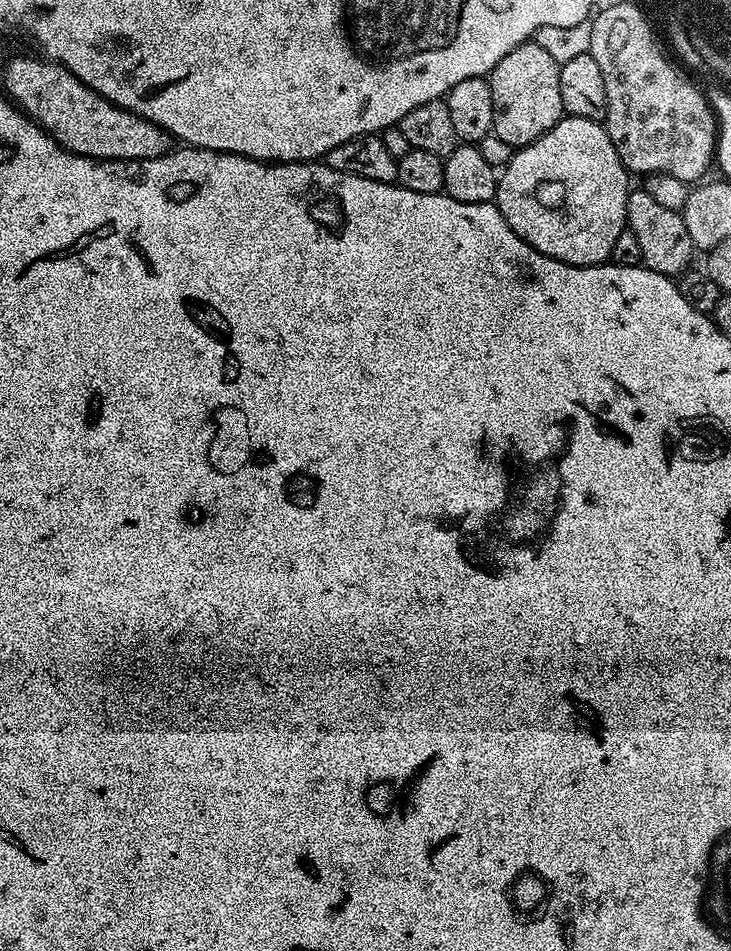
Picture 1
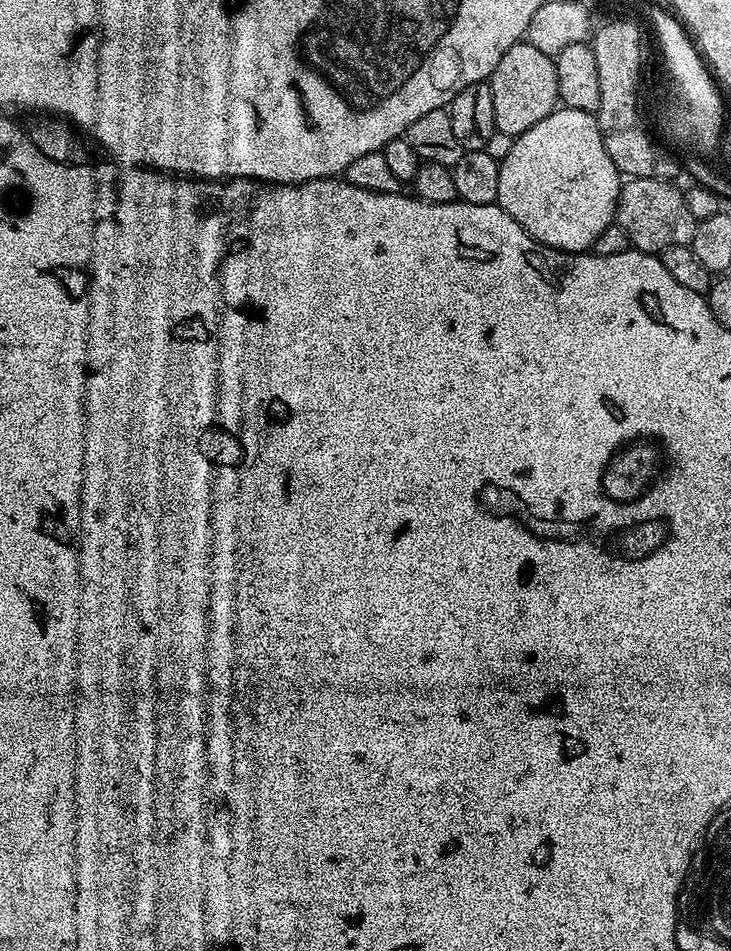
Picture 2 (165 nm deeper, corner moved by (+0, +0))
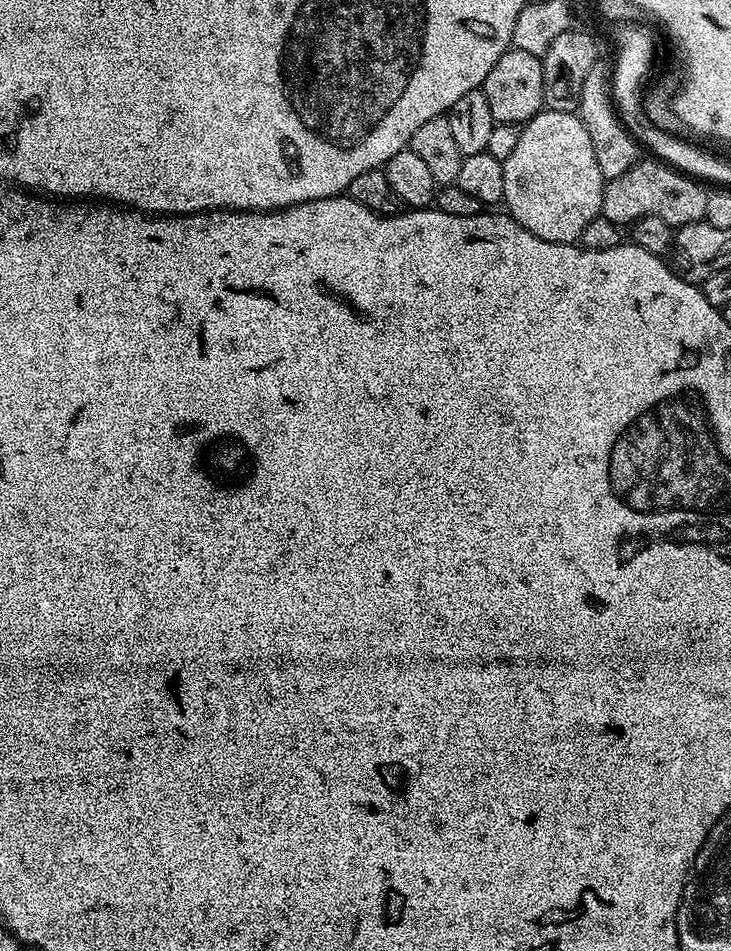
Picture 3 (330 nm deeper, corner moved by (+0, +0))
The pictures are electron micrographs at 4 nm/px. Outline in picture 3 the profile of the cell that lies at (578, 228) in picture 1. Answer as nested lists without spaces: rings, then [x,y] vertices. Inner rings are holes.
[[[542,110],[521,127],[518,146],[503,161],[503,207],[530,234],[555,244],[576,244],[586,225],[601,215],[606,181],[594,158],[594,142],[576,112]]]

